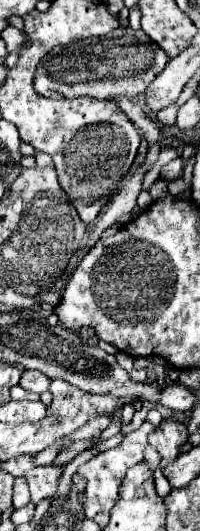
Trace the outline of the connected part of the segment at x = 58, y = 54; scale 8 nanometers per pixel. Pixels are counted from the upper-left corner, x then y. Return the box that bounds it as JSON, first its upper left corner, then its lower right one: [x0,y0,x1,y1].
[34,28,168,98]

